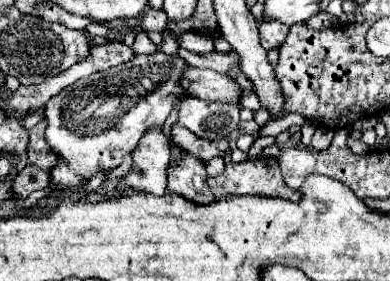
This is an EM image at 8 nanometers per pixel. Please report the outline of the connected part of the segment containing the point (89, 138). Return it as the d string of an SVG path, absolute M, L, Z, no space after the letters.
M149 33L151 41L157 45L157 51L151 55L135 55L133 61L121 63L113 69L105 69L105 73L93 73L91 77L75 81L71 87L63 89L59 95L51 97L45 105L47 131L45 139L53 153L57 155L55 167L51 167L51 185L67 185L67 187L85 187L91 177L99 171L107 171L117 167L127 153L131 153L141 137L151 127L163 127L171 109L179 105L189 93L181 85L181 77L189 67L179 55L167 55L161 51L161 35Z

